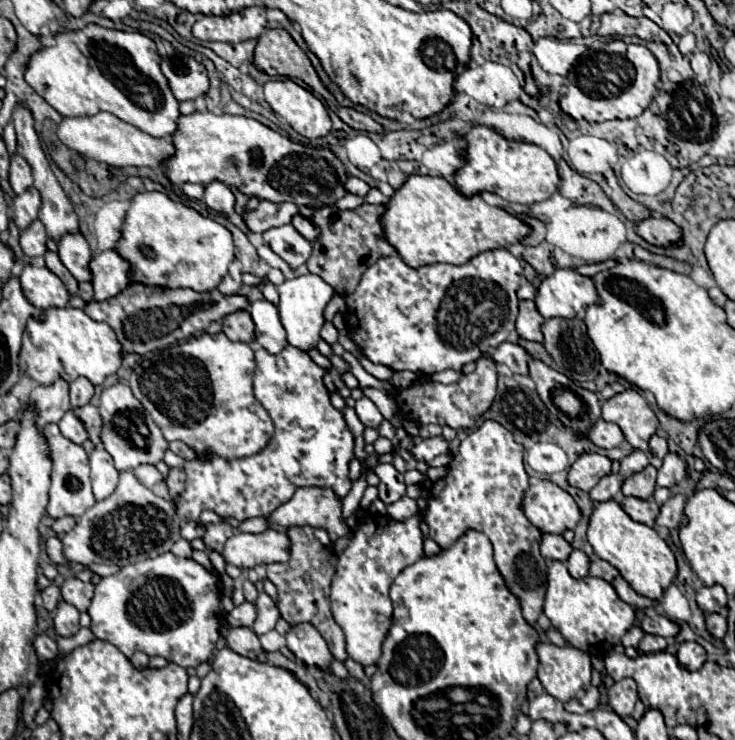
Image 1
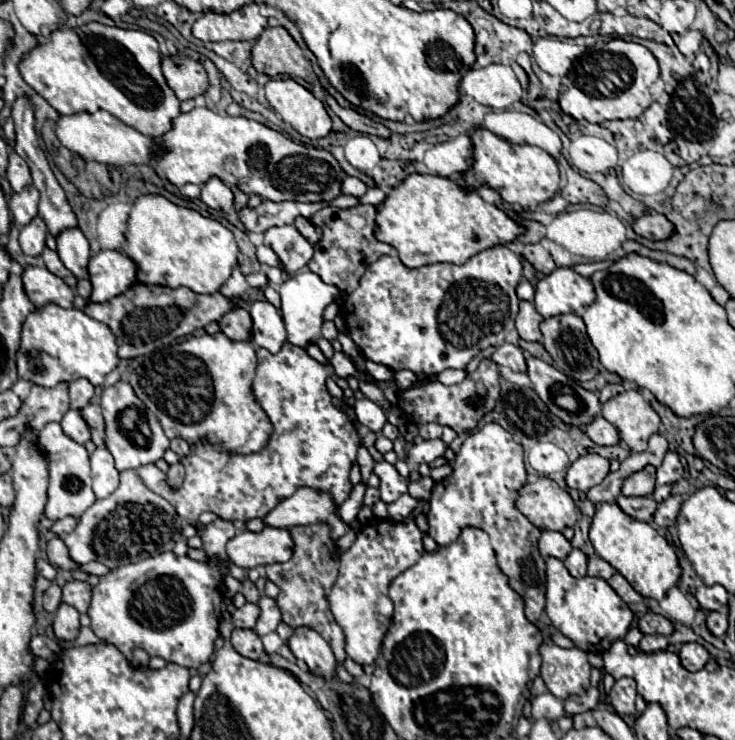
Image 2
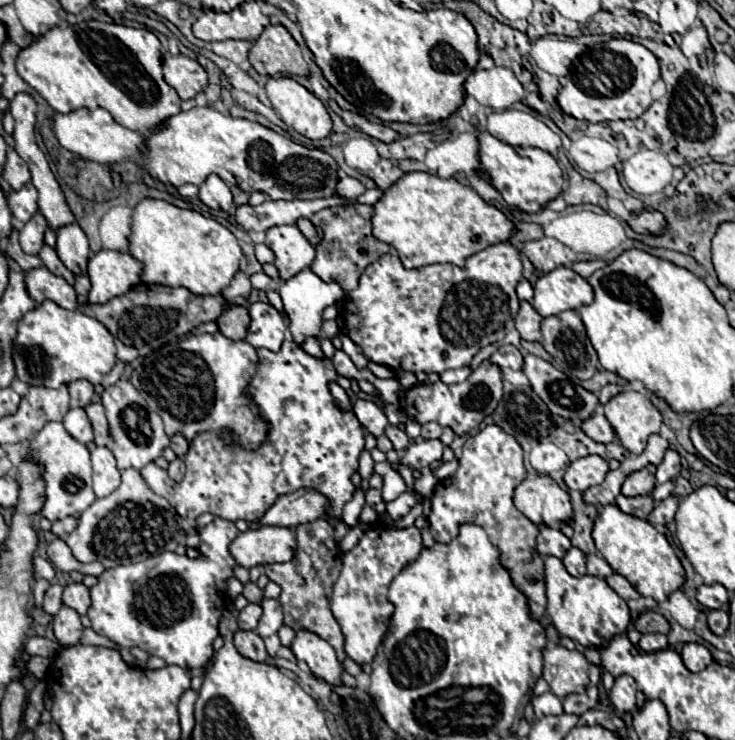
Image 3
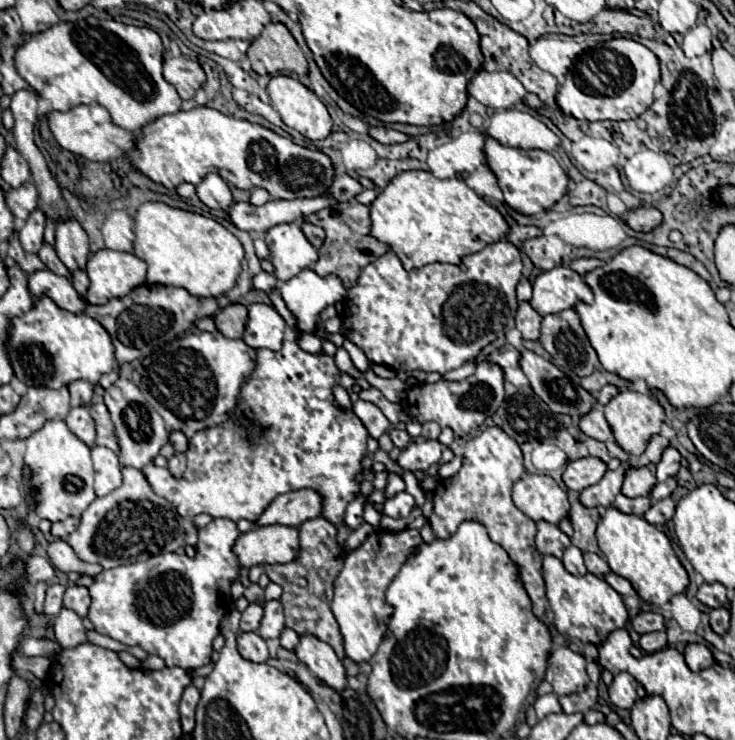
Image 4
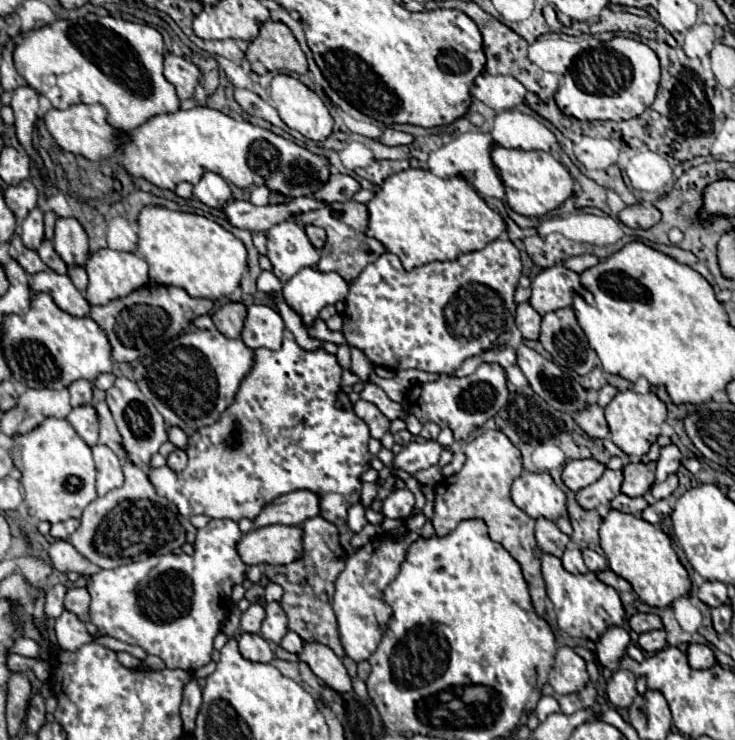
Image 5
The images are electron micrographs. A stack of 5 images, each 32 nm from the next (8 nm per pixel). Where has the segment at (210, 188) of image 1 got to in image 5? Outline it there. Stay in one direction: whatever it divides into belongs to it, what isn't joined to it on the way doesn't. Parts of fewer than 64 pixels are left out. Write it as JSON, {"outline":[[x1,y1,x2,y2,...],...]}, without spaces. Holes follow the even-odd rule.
{"outline":[[206,172,198,184,194,184,194,196,210,208,222,208,230,198,230,186,214,172]]}

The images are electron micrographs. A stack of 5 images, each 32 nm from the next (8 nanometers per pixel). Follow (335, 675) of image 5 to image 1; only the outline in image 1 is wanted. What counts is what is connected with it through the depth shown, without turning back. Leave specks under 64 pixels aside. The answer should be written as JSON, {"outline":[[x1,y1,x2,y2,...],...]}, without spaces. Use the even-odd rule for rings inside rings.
{"outline":[[296,624,292,630,286,634,286,646,298,660,302,660,306,666,316,666,316,668,328,668,332,670,332,652,320,632,312,624]]}

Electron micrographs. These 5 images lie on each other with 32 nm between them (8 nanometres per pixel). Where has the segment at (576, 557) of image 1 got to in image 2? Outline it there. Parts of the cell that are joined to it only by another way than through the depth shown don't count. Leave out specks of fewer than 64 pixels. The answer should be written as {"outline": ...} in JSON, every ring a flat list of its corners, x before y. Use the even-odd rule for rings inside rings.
{"outline":[[574,548,566,560,564,560,564,566,568,568,568,572,574,576,574,578,580,578,580,576,586,576,586,554,578,548]]}

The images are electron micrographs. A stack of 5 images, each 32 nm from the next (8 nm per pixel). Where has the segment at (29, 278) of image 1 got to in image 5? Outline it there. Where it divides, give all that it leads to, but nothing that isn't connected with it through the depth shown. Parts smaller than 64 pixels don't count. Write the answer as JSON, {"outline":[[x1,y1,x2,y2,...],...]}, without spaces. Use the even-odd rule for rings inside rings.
{"outline":[[52,270,38,272,38,274,34,274,32,290,48,292,54,298,54,302,70,316,88,316,88,312,90,312,88,300,84,298,84,294,80,290,76,290,76,286,72,284,72,280,66,274,56,274]]}

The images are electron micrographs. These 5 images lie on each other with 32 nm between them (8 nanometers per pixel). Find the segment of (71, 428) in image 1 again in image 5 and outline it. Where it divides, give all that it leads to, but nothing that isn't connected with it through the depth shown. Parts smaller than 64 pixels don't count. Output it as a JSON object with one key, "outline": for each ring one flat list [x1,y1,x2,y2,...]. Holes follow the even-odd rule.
{"outline":[[84,404,80,408,74,408,68,414,68,422,76,428,76,432,84,438,84,442,88,446,94,446,98,442,100,420,98,420,98,412,92,404]]}

